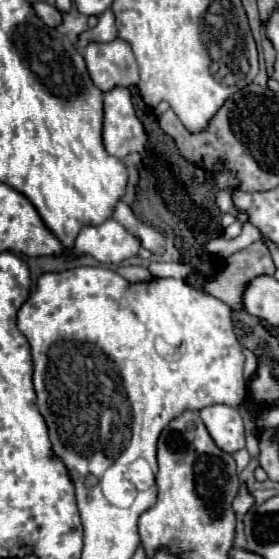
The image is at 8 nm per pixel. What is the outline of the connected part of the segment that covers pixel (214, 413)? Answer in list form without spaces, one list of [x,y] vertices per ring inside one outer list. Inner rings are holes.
[[[206,406],[200,410],[200,418],[206,424],[212,440],[224,452],[232,454],[246,446],[244,418],[238,408],[232,406]]]

